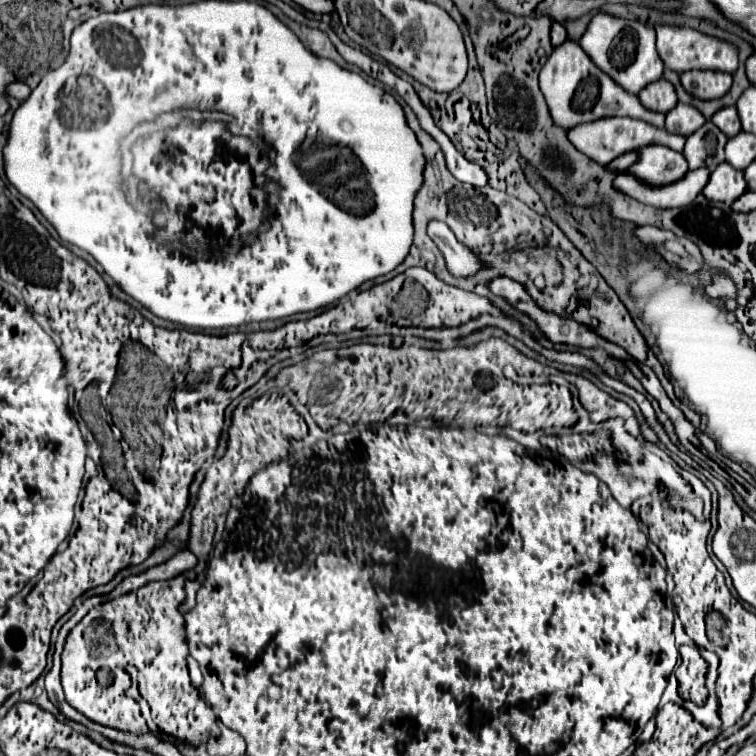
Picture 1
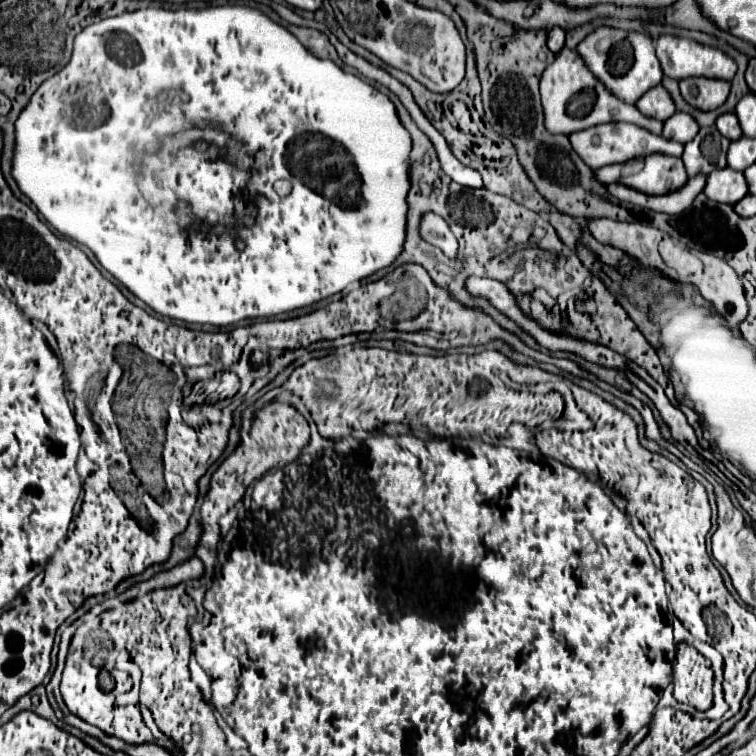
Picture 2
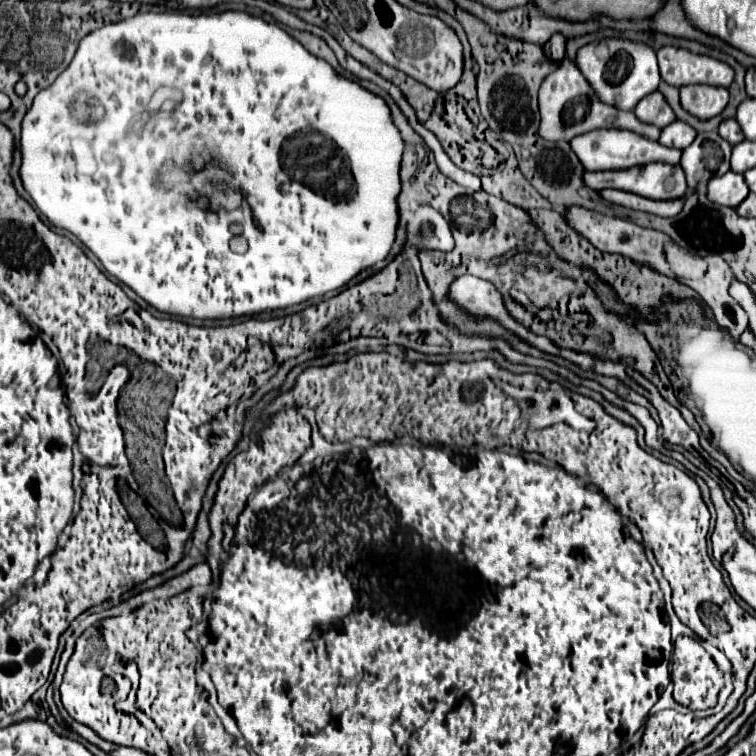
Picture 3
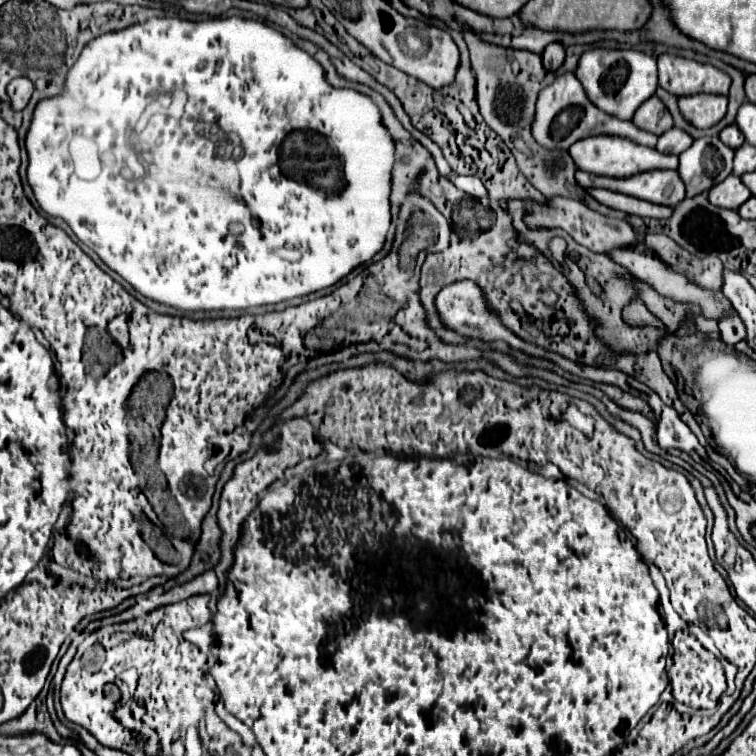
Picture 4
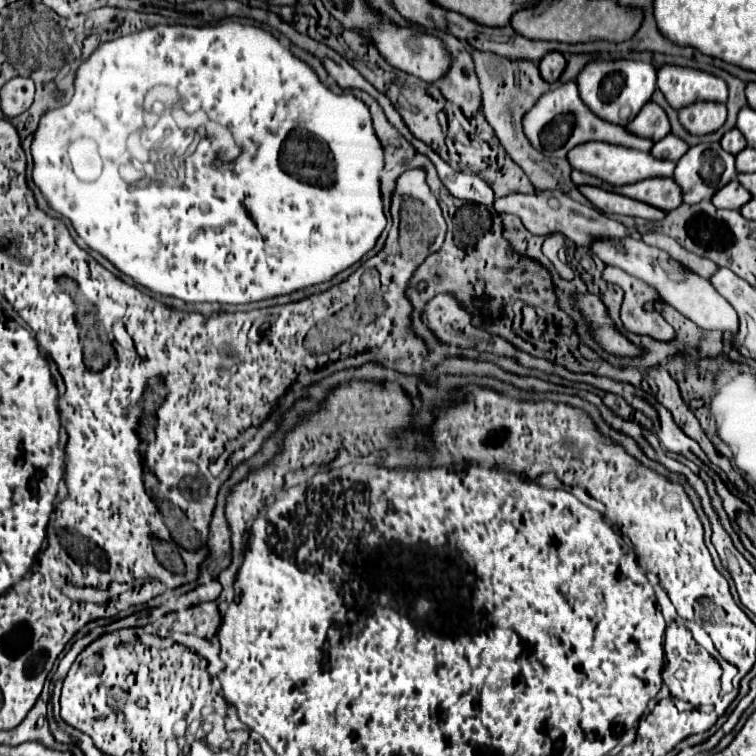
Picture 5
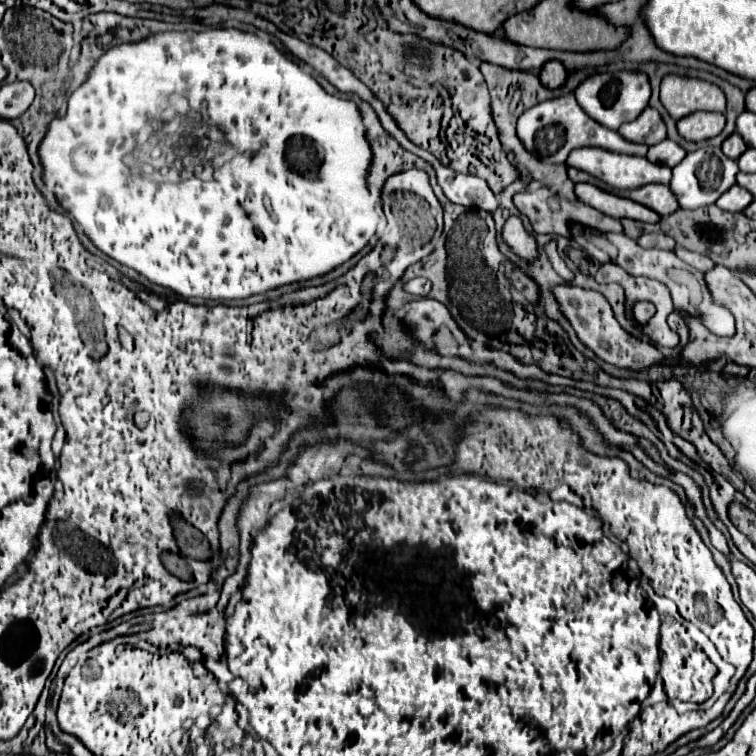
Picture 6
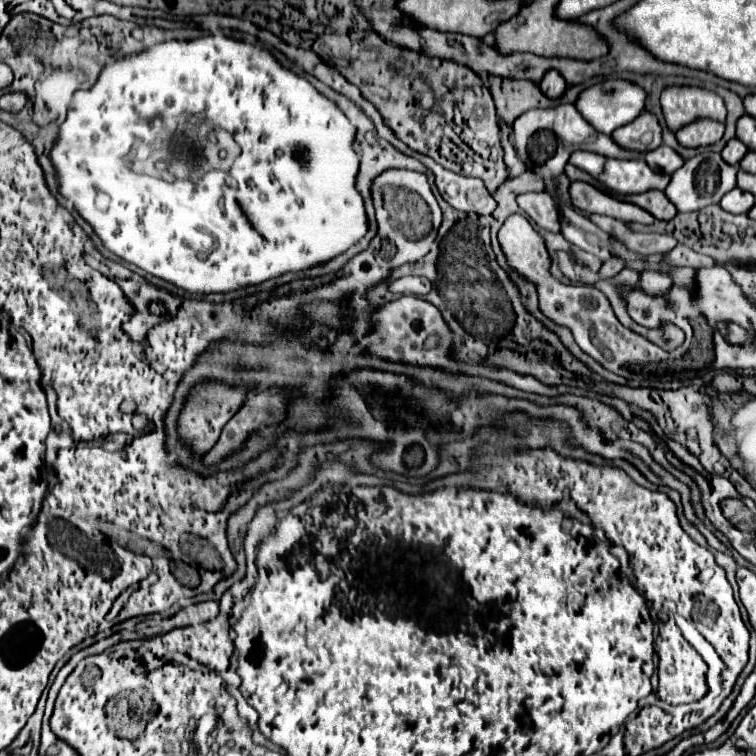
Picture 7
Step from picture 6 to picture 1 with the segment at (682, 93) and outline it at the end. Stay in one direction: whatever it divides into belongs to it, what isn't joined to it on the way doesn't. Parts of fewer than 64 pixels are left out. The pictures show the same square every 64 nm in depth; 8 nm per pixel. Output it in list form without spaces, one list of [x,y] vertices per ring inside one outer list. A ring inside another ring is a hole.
[[[656,26],[656,50],[664,60],[664,66],[682,74],[686,70],[718,70],[734,74],[738,68],[738,54],[736,48],[728,42],[704,36],[690,28],[676,28],[676,26]]]

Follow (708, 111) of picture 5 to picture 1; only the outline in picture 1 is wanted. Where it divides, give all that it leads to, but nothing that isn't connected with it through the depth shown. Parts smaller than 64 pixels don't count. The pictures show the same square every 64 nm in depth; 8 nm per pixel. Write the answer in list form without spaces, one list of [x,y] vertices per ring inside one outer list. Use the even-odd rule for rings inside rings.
[[[684,72],[680,82],[688,94],[700,100],[716,100],[722,98],[730,86],[732,76],[726,72]]]

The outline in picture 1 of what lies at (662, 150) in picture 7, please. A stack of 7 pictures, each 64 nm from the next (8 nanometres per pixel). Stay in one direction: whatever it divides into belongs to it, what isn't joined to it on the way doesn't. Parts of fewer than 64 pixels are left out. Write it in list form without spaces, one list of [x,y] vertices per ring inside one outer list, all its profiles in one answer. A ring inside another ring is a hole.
[[[676,104],[676,108],[666,114],[666,130],[670,134],[690,136],[702,124],[704,124],[704,116],[696,108],[686,106],[686,104]]]

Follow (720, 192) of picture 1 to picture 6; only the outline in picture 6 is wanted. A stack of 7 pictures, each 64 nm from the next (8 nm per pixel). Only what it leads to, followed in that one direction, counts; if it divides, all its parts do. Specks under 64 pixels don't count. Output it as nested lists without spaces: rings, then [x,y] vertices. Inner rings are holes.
[[[736,184],[728,192],[724,192],[724,196],[720,196],[720,200],[716,202],[716,206],[722,208],[722,210],[728,210],[728,212],[742,212],[752,200],[754,200],[754,196],[748,190],[740,188]]]

